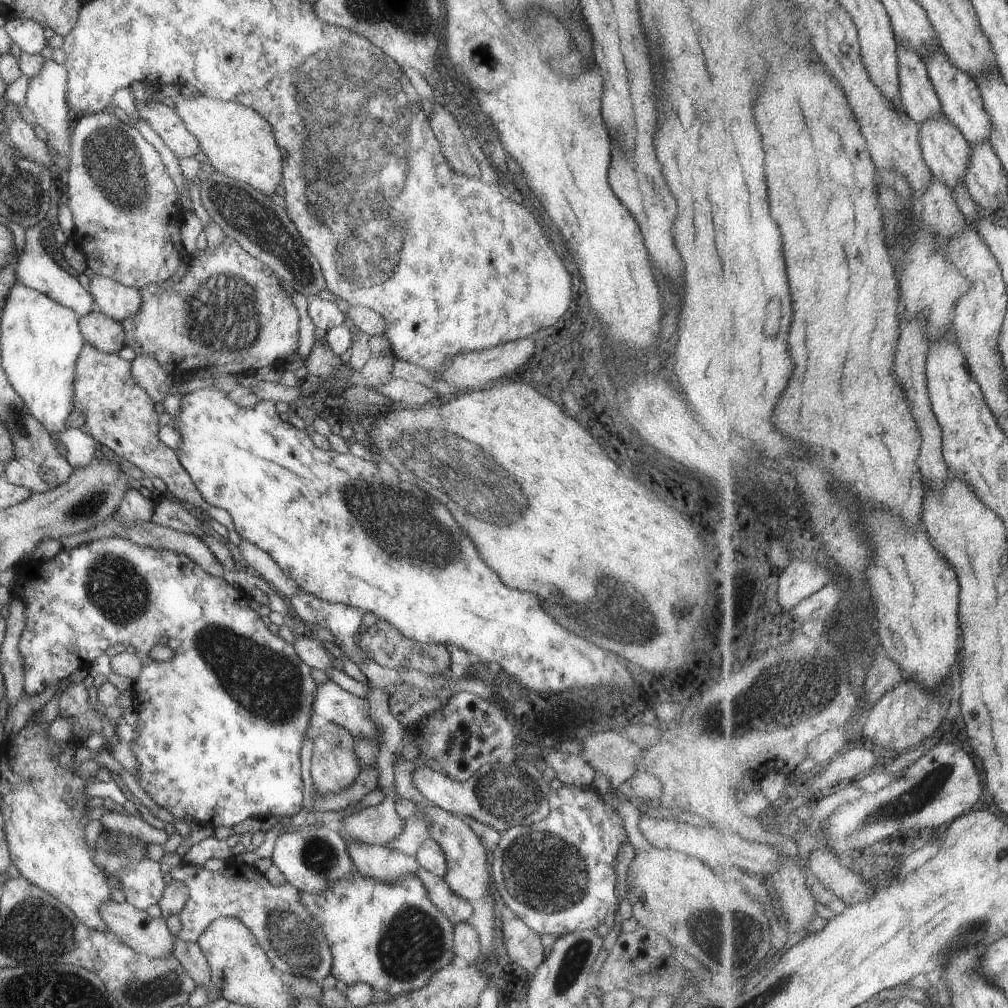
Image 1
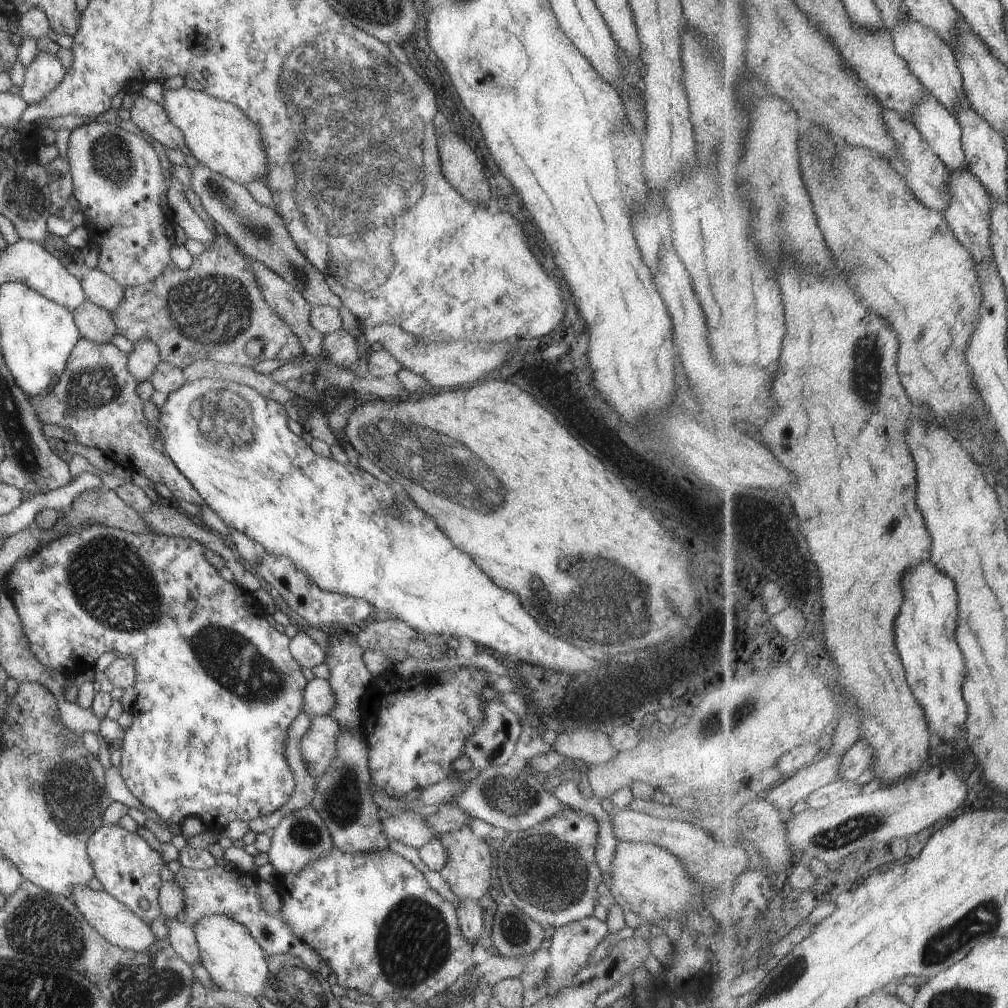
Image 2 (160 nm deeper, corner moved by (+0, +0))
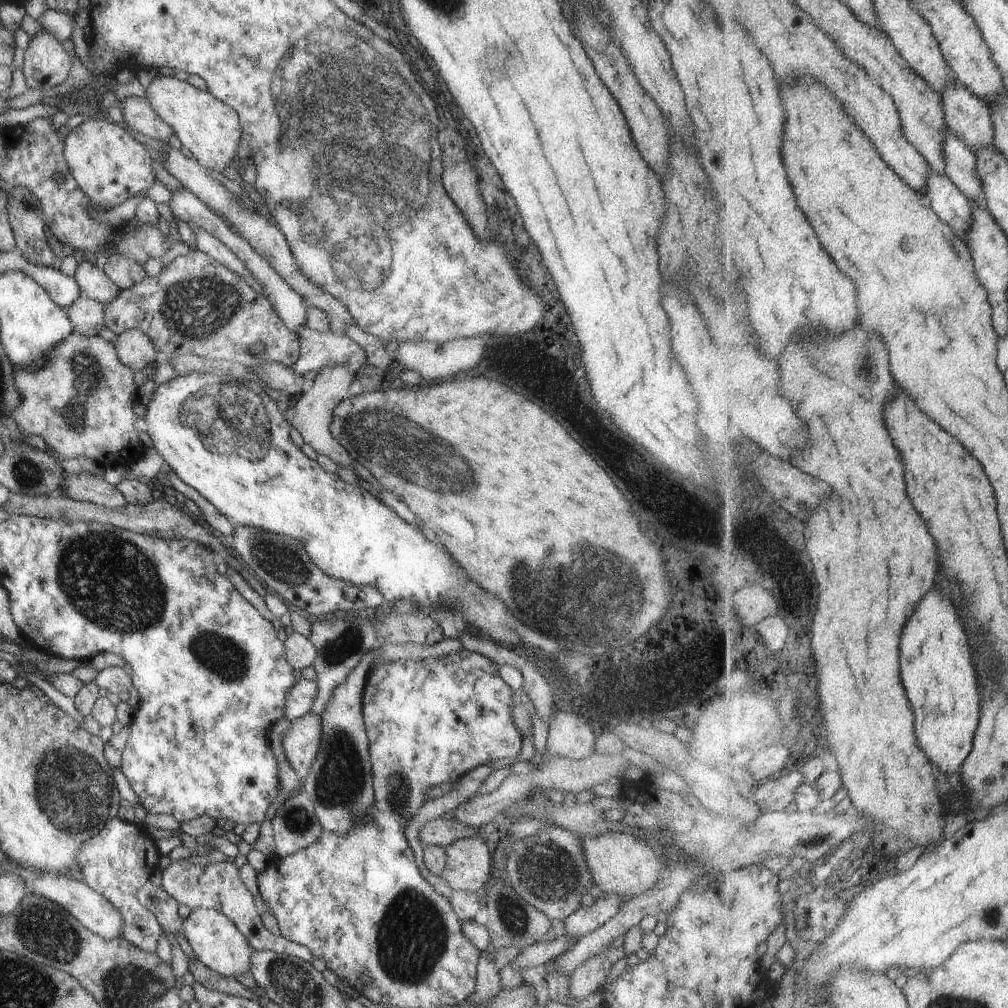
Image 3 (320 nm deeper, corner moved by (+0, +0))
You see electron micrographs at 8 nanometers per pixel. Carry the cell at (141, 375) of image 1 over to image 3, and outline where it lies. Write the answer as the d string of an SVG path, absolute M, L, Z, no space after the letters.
M129 329L115 335L111 343L117 358L133 372L143 370L154 360L155 350L151 341L137 329Z

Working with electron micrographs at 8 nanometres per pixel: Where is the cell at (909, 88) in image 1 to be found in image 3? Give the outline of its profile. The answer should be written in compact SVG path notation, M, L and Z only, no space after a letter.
M949 130L946 131L944 139L947 176L970 201L976 203L975 206L988 210L984 184L976 167L974 152Z

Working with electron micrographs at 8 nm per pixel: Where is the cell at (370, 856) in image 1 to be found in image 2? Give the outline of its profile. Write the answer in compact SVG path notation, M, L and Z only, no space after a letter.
M341 729L335 741L335 756L329 761L326 771L323 771L314 779L314 791L310 800L310 806L320 815L331 835L332 846L341 852L349 854L362 853L363 851L378 851L388 848L386 834L382 831L381 810L373 802L369 791L370 770L368 766L368 748L364 744L364 733L359 729Z

